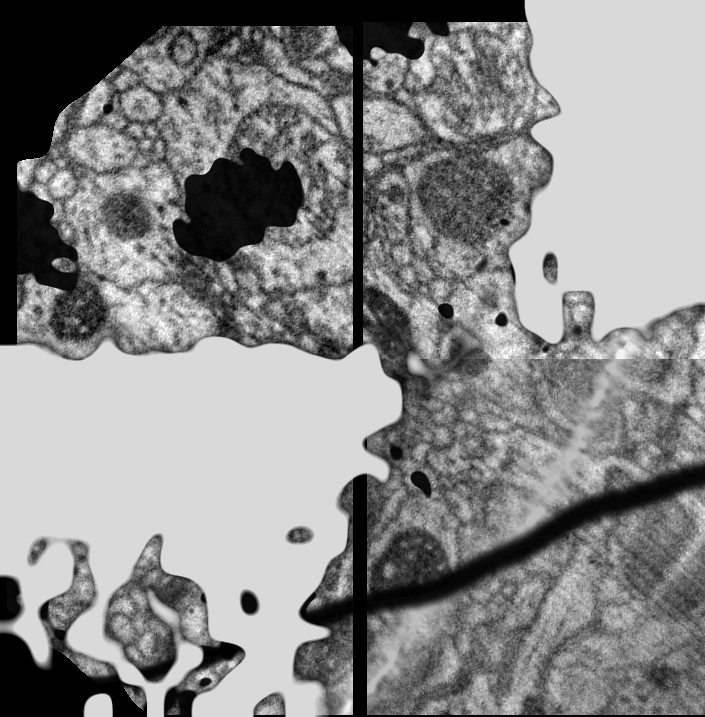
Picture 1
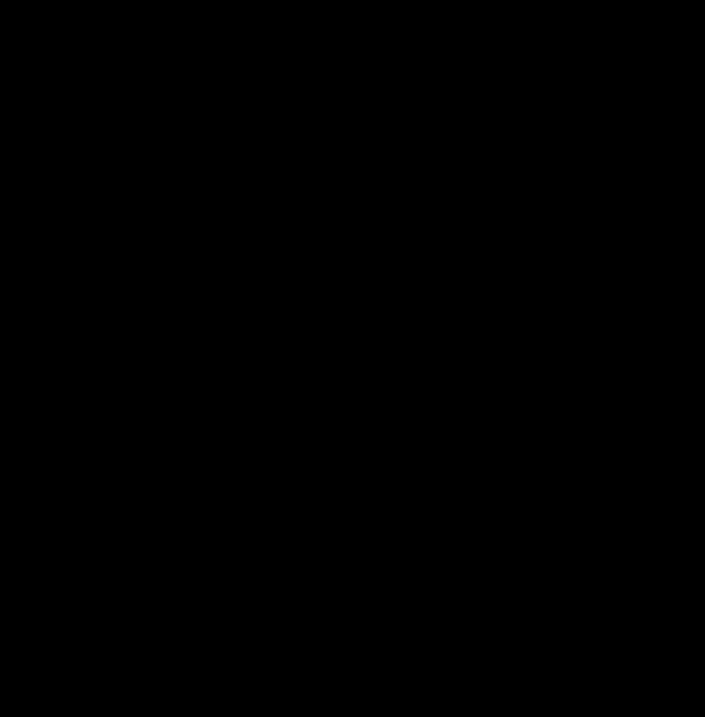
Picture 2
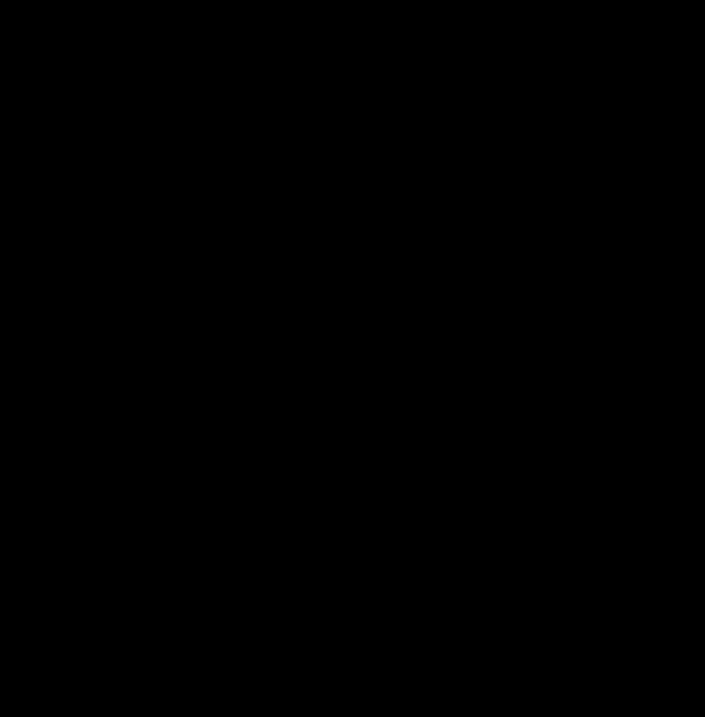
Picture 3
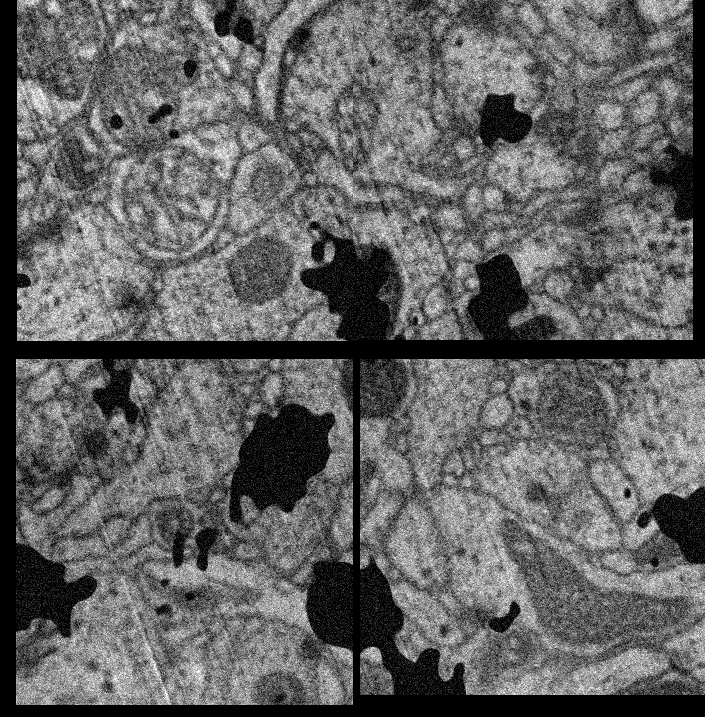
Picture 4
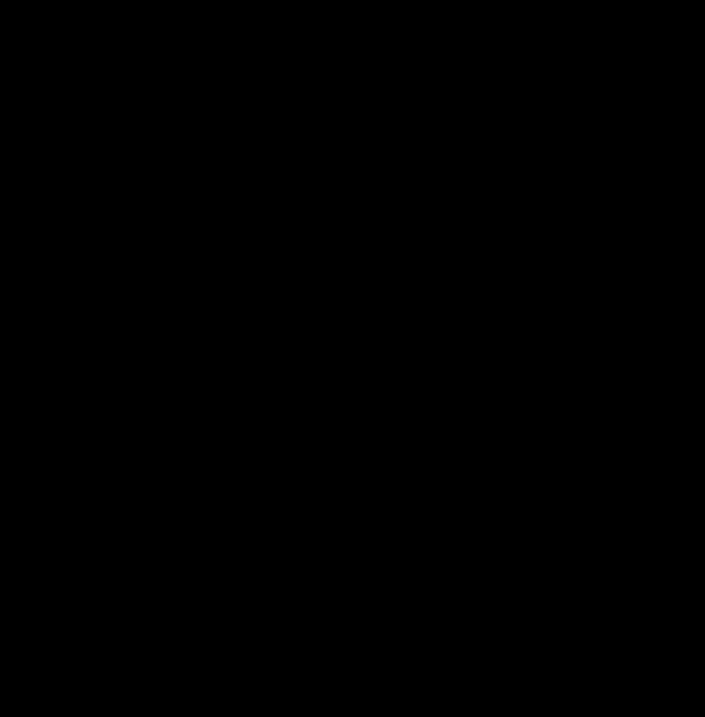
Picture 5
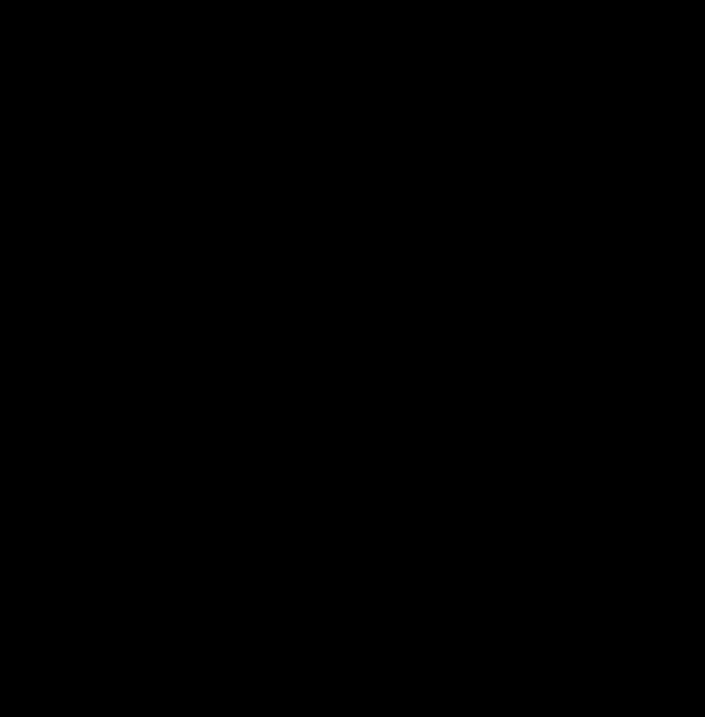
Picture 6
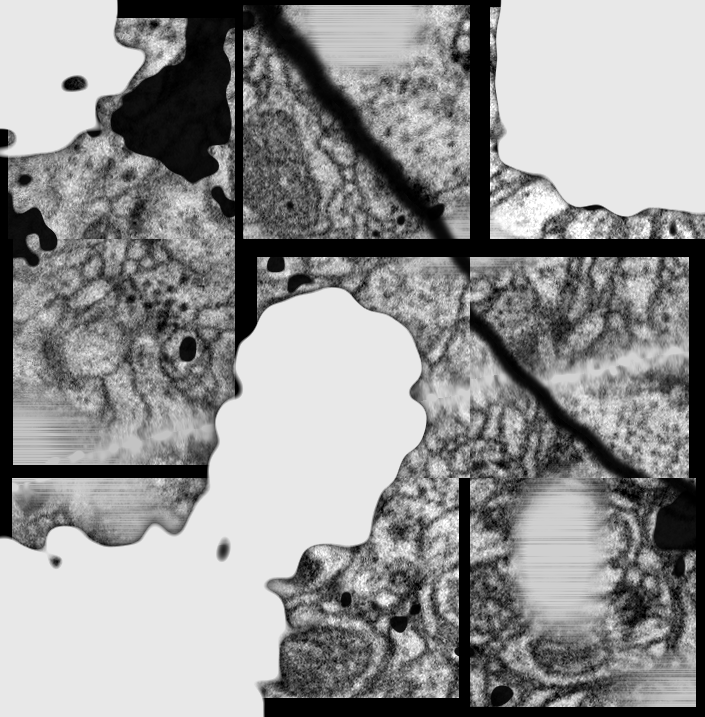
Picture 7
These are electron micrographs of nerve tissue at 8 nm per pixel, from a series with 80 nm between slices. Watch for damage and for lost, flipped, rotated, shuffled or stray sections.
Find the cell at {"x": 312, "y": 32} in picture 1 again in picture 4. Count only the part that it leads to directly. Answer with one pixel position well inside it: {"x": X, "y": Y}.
{"x": 214, "y": 5}

